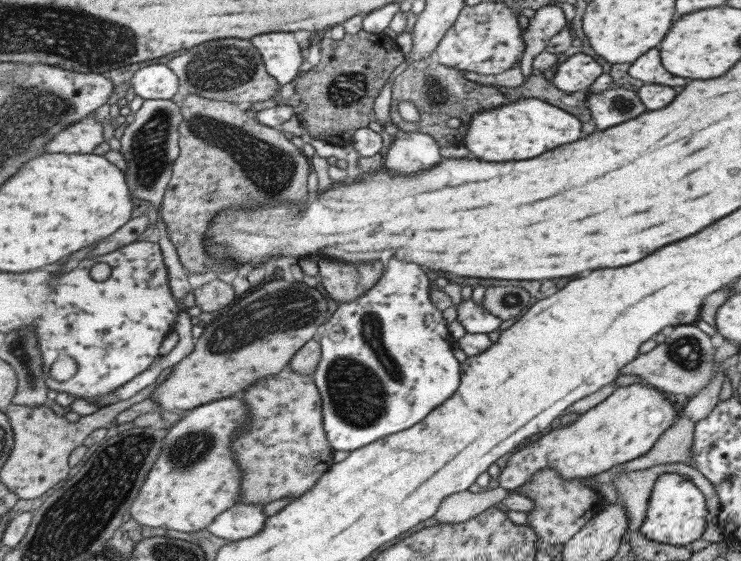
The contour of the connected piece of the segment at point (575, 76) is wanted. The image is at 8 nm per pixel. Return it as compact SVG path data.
M577 52L556 64L551 84L566 93L588 90L589 85L601 74L601 67L591 56Z

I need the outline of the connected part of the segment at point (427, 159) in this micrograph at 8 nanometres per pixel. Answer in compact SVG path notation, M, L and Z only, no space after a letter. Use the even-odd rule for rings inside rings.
M398 129L387 149L384 169L391 174L415 174L439 164L443 159L432 135Z

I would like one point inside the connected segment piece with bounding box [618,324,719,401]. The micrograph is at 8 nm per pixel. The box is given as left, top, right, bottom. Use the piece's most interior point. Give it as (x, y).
(682, 365)

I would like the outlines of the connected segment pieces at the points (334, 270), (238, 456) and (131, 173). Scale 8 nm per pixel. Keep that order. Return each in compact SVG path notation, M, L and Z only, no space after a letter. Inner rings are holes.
M319 258L321 286L337 304L349 302L367 292L381 276L381 262L333 262L329 258Z
M286 366L277 376L249 386L243 394L243 402L249 410L249 430L233 440L233 456L239 462L239 468L243 468L240 502L263 506L284 496L290 500L300 497L323 476L332 463L333 453L322 427L321 401L312 375L293 372Z
M169 99L144 100L140 109L133 113L133 121L125 127L119 139L119 152L126 162L123 174L132 199L141 198L153 206L159 204L179 152L177 125L181 119L180 103L173 103Z

